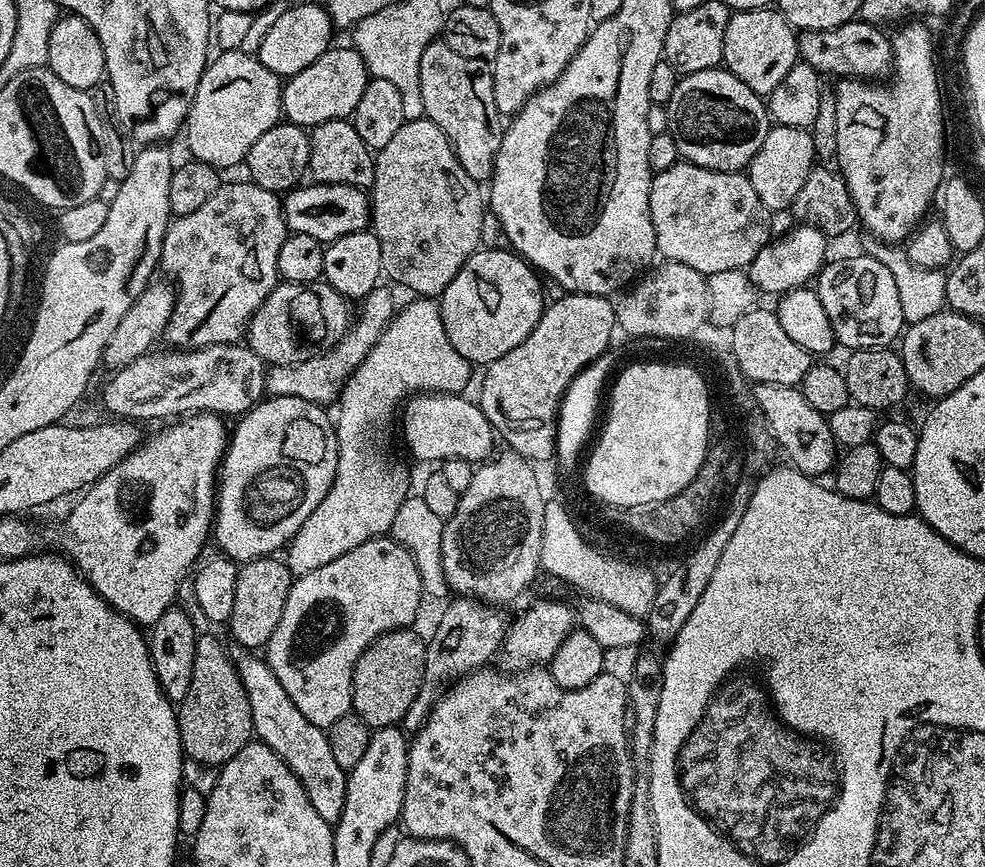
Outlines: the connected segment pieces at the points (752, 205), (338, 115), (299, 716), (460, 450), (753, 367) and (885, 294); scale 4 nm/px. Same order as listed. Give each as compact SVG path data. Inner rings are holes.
M678 162L670 166L670 170L662 170L653 175L650 218L656 231L657 253L670 263L693 267L705 278L722 270L747 269L773 235L772 228L768 225L768 208L762 206L762 198L758 198L758 193L754 191L754 186L750 186L743 171L715 172L687 162Z
M353 46L328 48L322 54L322 58L310 62L306 70L298 70L298 74L289 76L283 81L280 94L283 119L305 130L316 128L322 122L347 120L358 106L369 79L367 64L356 48Z
M239 646L233 647L230 655L250 698L250 718L255 739L270 746L270 750L274 750L274 754L278 754L278 758L290 766L298 782L302 782L302 790L306 790L306 798L310 798L314 810L318 810L318 815L327 824L334 826L342 818L342 806L346 806L348 772L338 766L330 751L327 731L314 726L314 722L310 722L306 714L302 714L302 710L290 702L290 696L286 690L282 690L278 678L274 678L274 672L263 655Z
M434 392L431 394L417 394L407 401L402 408L402 420L404 416L404 444L412 451L412 456L416 460L436 460L435 462L443 462L455 457L457 460L466 460L469 462L483 462L493 455L492 440L494 441L494 433L490 422L486 418L486 414L481 410L479 403L475 399L467 400L464 394L449 394L446 392Z
M757 306L751 308L730 329L732 350L730 356L736 360L736 366L742 376L753 385L773 384L795 388L802 382L802 374L810 370L814 363L813 353L802 350L794 338L786 335L782 322L778 322L775 311L771 307Z
M867 254L848 256L845 260L825 263L820 269L814 287L818 298L822 298L822 306L826 309L826 318L830 318L830 326L834 326L836 344L847 350L862 348L887 348L901 339L906 323L902 314L901 299L898 298L897 283L894 282L890 270Z

